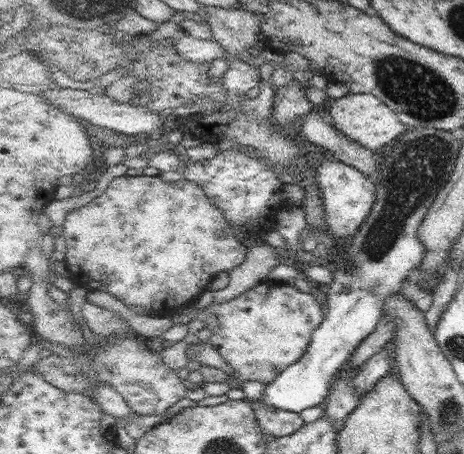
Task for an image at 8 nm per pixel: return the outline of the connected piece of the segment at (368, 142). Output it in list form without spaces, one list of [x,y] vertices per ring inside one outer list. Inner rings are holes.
[[[350,92],[348,95],[333,100],[326,108],[326,113],[334,126],[375,151],[388,146],[390,142],[394,142],[409,130],[409,126],[401,119],[401,116],[381,97],[372,93]]]

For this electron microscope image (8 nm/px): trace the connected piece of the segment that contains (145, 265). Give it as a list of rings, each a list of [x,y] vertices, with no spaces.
[[[158,174],[155,176],[127,176],[116,177],[110,183],[108,189],[102,195],[96,197],[90,204],[82,208],[73,210],[67,218],[65,224],[65,238],[68,243],[66,261],[63,270],[70,275],[73,281],[80,287],[86,287],[89,290],[102,290],[102,292],[110,293],[121,300],[134,313],[143,315],[144,311],[148,315],[155,316],[172,316],[180,313],[188,306],[194,305],[209,286],[216,280],[221,273],[231,273],[235,269],[246,263],[249,256],[249,248],[238,240],[236,229],[232,228],[231,222],[228,220],[226,213],[214,202],[210,201],[207,190],[199,183],[188,178],[182,180],[173,180],[170,176]]]

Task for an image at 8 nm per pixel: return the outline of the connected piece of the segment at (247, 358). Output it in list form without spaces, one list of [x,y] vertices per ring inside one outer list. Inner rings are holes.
[[[262,283],[230,302],[216,304],[216,306],[212,304],[206,309],[196,310],[194,315],[196,319],[207,323],[212,334],[212,344],[232,367],[236,379],[247,384],[250,381],[259,381],[268,386],[276,382],[293,364],[300,362],[309,351],[314,333],[325,322],[326,309],[327,306],[320,304],[314,293],[306,294],[295,285],[287,283],[272,286],[272,284]]]

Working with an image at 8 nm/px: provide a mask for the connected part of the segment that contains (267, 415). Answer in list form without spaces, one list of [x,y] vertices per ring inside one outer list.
[[[262,399],[254,401],[254,406],[260,427],[268,434],[276,437],[290,436],[306,426],[302,414],[297,412],[270,406],[263,402]]]

